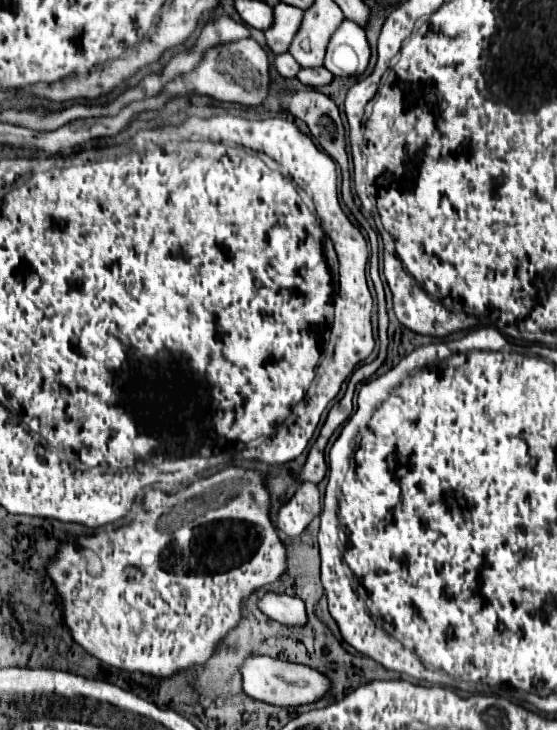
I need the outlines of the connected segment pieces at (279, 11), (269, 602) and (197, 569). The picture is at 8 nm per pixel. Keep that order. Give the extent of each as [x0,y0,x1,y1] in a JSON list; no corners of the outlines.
[[264,3,304,53],[260,593,308,627],[48,467,288,679]]

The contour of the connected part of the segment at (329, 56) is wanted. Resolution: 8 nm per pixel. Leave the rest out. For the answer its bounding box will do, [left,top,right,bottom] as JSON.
[324,19,370,77]

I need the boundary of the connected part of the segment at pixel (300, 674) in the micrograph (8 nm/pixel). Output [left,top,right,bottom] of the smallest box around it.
[242,657,332,707]

